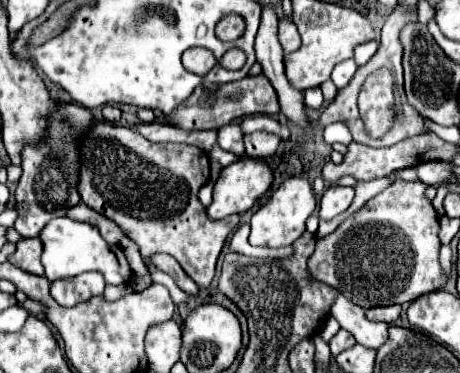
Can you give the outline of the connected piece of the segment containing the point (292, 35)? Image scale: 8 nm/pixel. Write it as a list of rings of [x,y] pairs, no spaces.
[[[284,17],[284,19],[280,21],[278,39],[280,39],[282,47],[284,47],[284,53],[292,53],[292,51],[296,51],[296,49],[300,47],[300,35],[298,35],[298,29],[296,29],[296,25],[294,25],[288,17]]]

